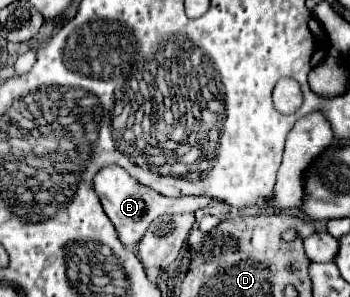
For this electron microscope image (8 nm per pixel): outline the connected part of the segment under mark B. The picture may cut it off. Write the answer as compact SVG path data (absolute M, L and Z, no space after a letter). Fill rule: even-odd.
M106 166L94 176L94 190L100 196L100 202L104 206L106 216L114 224L120 242L126 248L132 248L140 242L144 232L148 230L150 222L158 218L160 214L180 214L180 212L196 212L206 206L216 204L216 200L206 196L184 196L184 198L164 198L160 194L154 194L154 190L146 190L142 184L138 184L124 168L120 166Z

